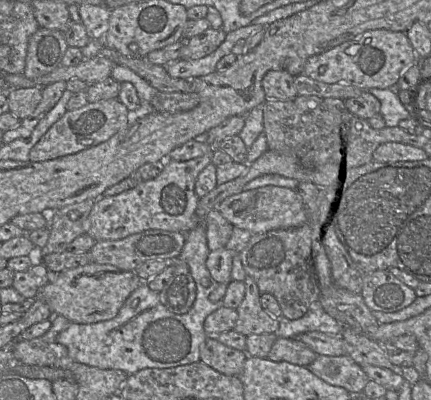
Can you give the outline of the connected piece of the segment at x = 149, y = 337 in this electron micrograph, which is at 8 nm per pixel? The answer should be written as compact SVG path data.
M204 219L199 225L186 234L186 241L179 258L184 260L196 285L196 299L191 309L186 314L175 314L169 311L161 302L159 292L148 287L143 282L125 301L116 317L110 320L92 324L71 323L70 326L59 333L57 342L64 345L68 350L68 356L79 363L99 369L121 370L127 375L132 375L145 368L171 368L187 365L200 361L200 350L208 336L204 330L204 322L207 316L223 306L223 302L211 302L209 295L212 291L207 290L201 283L203 278L209 279L213 284L216 282L206 267L206 260L210 253L207 245L206 226Z

